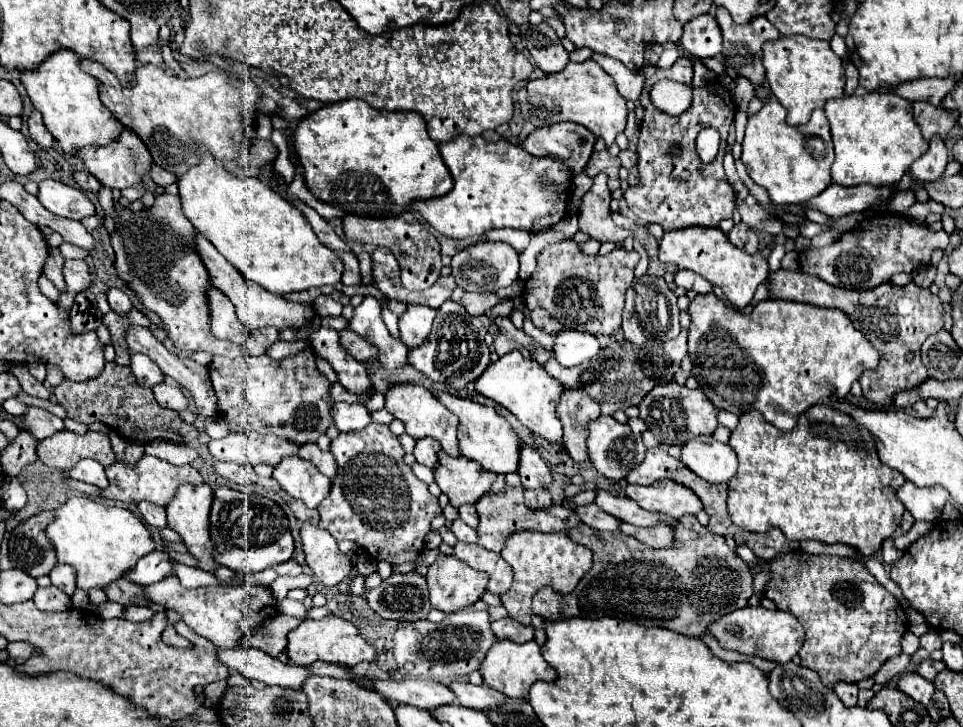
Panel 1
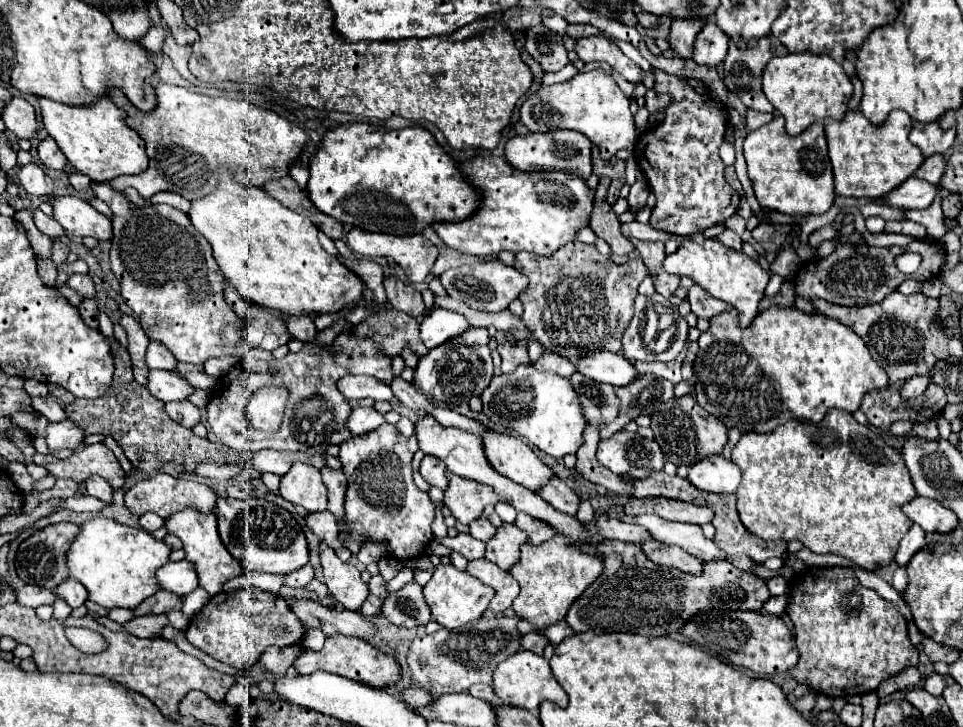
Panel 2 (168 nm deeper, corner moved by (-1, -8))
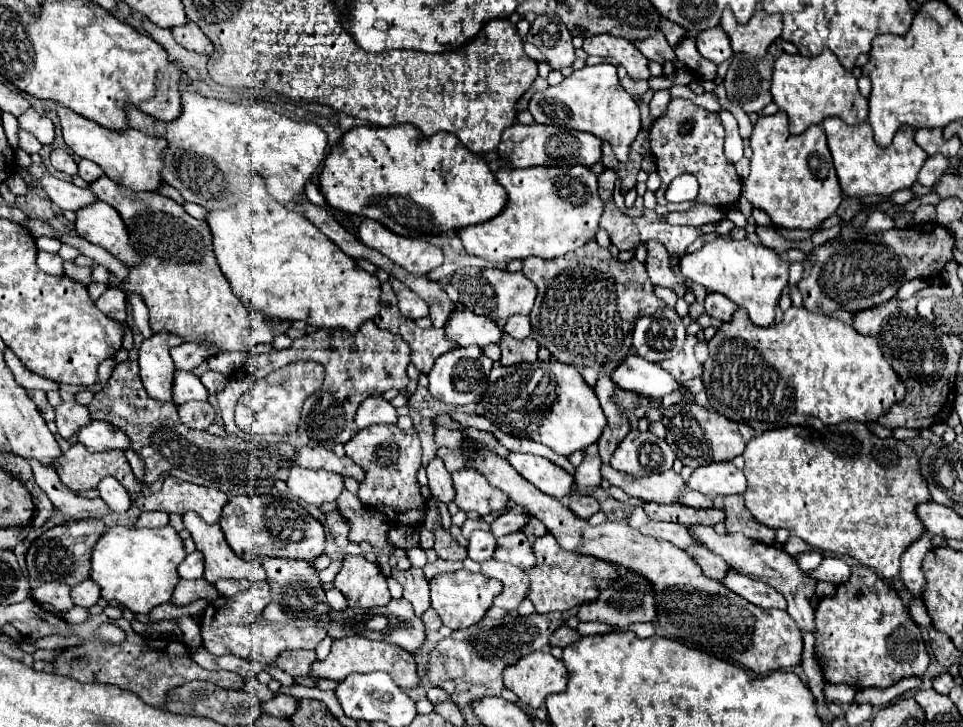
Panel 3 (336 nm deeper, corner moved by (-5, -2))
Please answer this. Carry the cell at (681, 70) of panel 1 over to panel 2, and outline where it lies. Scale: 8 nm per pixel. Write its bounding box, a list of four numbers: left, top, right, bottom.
[635,70,739,236]

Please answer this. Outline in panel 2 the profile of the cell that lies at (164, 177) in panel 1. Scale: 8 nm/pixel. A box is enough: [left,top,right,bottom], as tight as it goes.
[39,98,147,182]

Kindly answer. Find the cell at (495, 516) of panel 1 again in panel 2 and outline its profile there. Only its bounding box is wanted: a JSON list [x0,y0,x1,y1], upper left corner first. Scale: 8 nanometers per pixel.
[485,524,527,570]

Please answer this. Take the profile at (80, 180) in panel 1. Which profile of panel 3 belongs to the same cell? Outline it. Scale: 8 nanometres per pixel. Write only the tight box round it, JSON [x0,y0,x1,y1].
[77,160,103,184]

